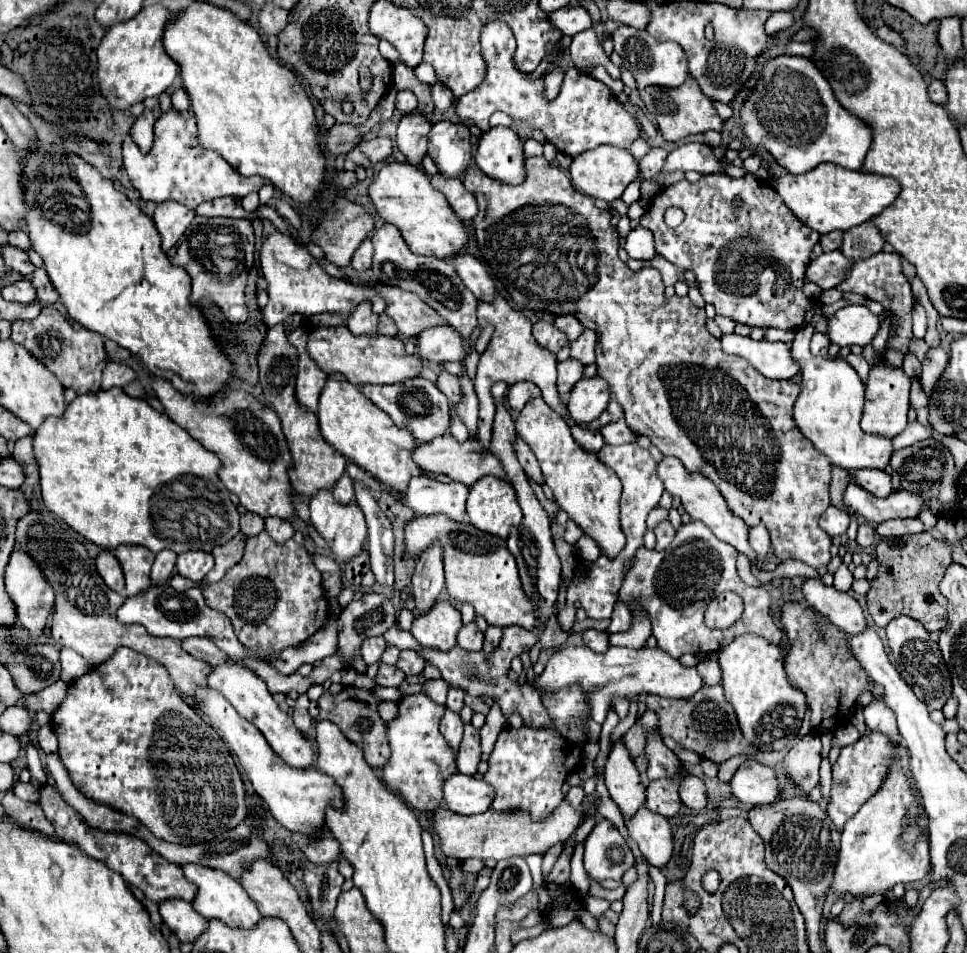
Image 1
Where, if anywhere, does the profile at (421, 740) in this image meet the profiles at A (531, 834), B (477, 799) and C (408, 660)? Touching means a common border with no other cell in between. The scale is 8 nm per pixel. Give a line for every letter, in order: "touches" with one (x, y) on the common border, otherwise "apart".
A: touches (431, 810)
B: touches (441, 787)
C: apart

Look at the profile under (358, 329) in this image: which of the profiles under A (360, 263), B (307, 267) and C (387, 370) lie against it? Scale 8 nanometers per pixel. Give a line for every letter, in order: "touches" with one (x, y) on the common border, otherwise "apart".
A: apart
B: touches (370, 307)
C: touches (357, 335)

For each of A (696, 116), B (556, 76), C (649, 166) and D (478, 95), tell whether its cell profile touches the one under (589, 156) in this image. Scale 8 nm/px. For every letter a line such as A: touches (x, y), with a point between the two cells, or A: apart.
A: apart
B: apart
C: touches (638, 169)
D: touches (587, 149)

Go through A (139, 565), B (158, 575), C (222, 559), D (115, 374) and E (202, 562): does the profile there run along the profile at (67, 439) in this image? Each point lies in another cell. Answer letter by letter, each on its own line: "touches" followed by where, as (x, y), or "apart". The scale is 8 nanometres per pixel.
A: touches (136, 544)
B: touches (168, 549)
C: touches (225, 542)
D: touches (111, 387)
E: touches (195, 549)

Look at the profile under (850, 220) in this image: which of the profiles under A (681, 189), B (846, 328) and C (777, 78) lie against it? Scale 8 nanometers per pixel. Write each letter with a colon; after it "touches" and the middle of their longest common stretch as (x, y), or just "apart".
A: touches (791, 210)
B: apart
C: touches (825, 162)

